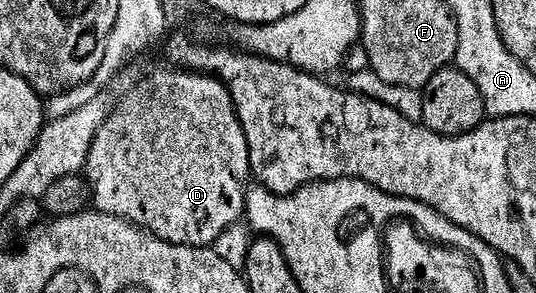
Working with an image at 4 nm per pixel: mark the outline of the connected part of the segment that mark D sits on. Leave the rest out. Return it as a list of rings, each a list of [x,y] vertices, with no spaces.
[[[174,68],[164,71],[163,74],[154,74],[151,78],[143,77],[138,85],[133,86],[124,97],[117,99],[114,111],[106,118],[106,123],[96,132],[96,136],[90,144],[84,167],[84,178],[88,183],[89,193],[92,195],[93,209],[97,213],[111,214],[122,218],[125,222],[132,222],[135,226],[149,230],[157,238],[163,238],[165,242],[171,242],[177,246],[205,246],[207,248],[213,247],[225,235],[222,233],[237,218],[243,217],[250,177],[248,140],[244,136],[244,128],[240,124],[238,113],[234,110],[232,96],[227,92],[224,83],[219,82],[217,78],[208,78],[205,74],[179,72]]]

